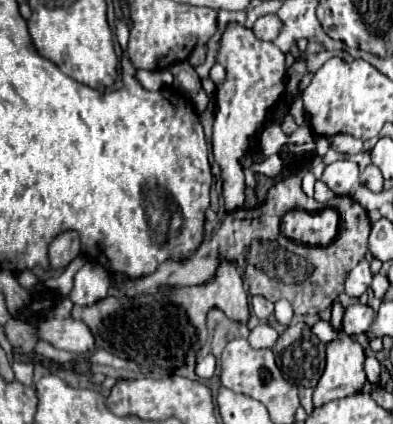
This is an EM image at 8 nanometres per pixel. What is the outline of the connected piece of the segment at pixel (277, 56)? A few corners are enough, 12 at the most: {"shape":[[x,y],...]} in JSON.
{"shape":[[228,22],[211,145],[224,204],[242,208],[238,160],[286,90],[286,54]]}

